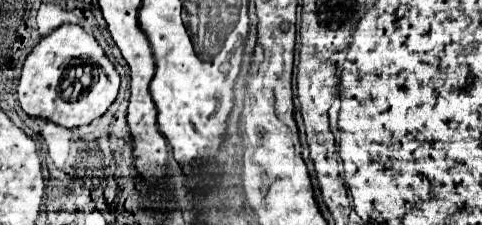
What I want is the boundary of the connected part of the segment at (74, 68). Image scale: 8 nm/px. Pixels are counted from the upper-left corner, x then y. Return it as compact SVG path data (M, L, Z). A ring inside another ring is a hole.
M62 24L44 36L28 54L18 82L18 100L32 118L46 118L64 128L76 128L100 118L116 100L120 76L102 46L82 26Z

